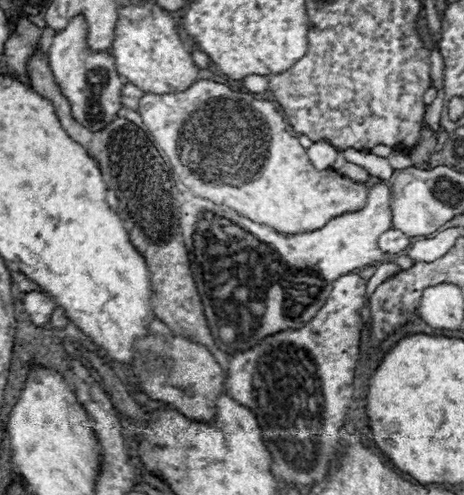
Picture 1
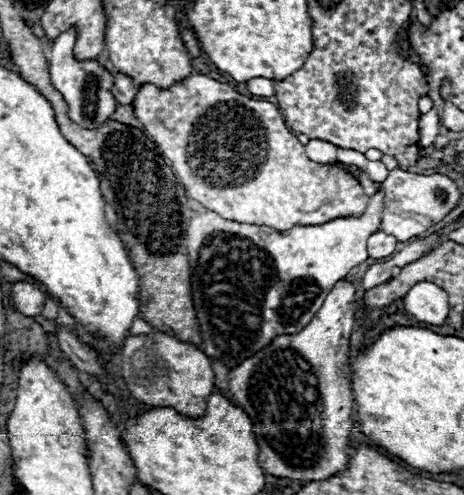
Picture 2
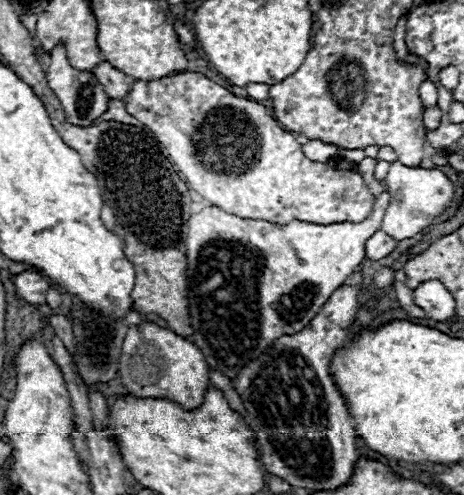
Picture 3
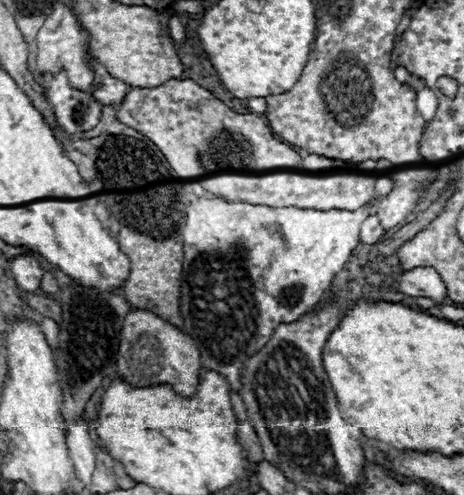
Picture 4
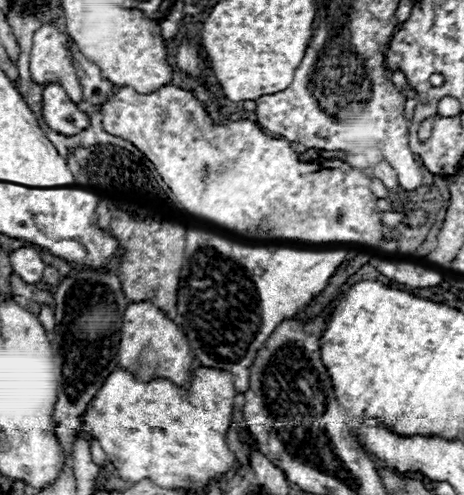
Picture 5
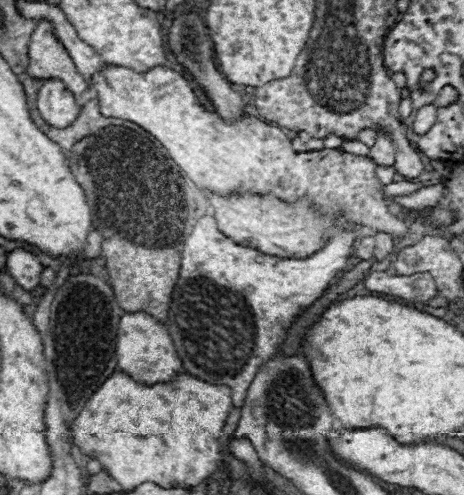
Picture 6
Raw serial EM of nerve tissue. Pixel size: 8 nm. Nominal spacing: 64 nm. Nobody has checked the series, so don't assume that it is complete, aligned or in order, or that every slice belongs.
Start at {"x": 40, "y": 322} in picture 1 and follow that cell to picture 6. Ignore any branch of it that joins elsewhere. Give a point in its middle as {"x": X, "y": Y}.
{"x": 24, "y": 267}

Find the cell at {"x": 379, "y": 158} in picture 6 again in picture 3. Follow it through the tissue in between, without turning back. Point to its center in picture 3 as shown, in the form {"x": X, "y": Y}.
{"x": 418, "y": 196}

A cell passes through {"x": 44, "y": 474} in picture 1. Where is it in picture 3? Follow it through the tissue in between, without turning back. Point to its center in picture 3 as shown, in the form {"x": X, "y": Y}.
{"x": 40, "y": 420}

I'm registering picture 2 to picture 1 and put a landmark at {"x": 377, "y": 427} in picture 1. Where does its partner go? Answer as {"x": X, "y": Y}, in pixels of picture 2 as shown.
{"x": 380, "y": 422}

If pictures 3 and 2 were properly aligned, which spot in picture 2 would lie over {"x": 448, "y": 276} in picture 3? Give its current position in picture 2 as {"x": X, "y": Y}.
{"x": 437, "y": 275}

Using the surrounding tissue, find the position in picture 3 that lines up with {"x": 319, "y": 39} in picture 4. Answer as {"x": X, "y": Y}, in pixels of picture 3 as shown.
{"x": 317, "y": 30}

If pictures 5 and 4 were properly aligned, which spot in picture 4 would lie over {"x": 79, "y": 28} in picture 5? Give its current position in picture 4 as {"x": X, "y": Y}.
{"x": 82, "y": 26}

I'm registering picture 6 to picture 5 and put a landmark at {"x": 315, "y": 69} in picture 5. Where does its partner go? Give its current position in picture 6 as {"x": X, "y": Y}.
{"x": 316, "y": 60}

